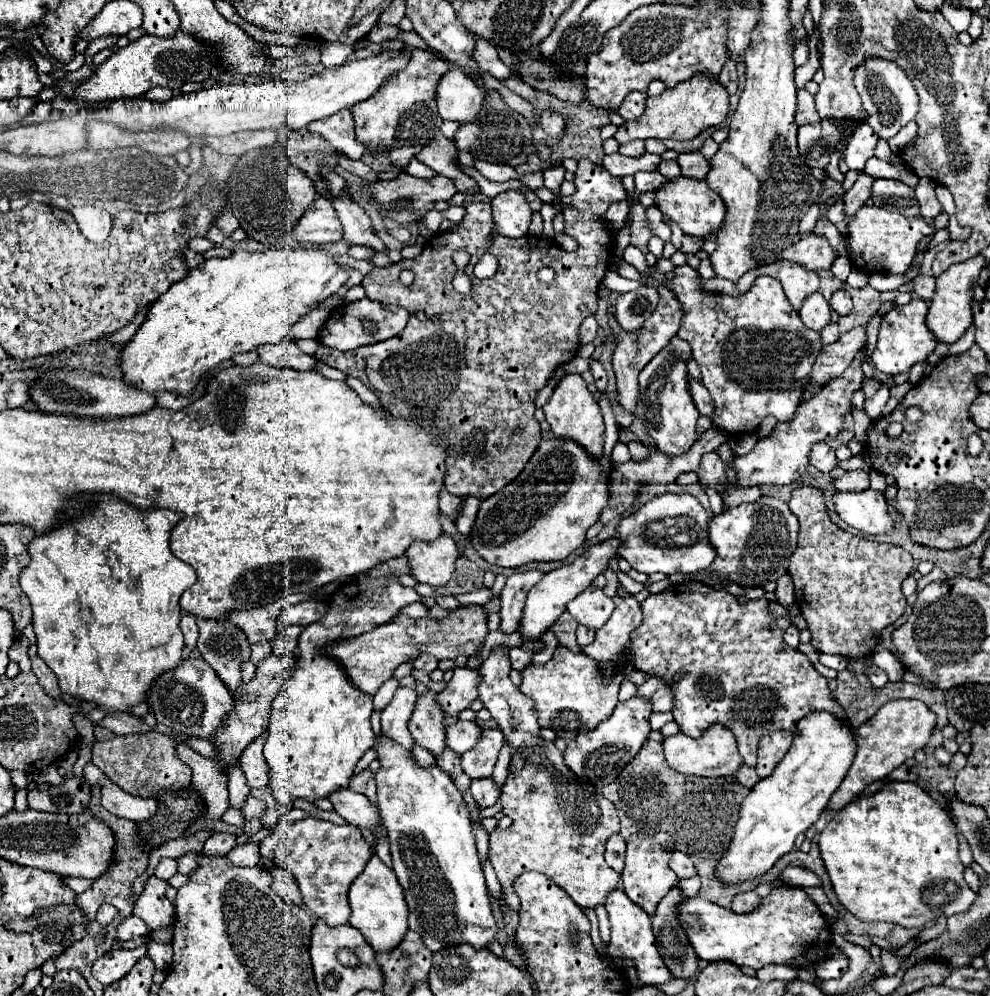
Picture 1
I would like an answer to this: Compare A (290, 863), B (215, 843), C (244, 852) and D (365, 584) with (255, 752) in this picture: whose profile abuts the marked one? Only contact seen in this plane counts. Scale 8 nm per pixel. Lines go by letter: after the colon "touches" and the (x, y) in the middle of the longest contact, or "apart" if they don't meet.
A: apart
B: apart
C: apart
D: touches (263, 749)

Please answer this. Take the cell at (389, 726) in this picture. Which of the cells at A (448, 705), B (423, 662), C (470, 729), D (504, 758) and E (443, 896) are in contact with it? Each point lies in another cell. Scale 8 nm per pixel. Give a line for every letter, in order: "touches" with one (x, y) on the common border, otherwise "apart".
A: apart
B: apart
C: apart
D: apart
E: touches (395, 743)

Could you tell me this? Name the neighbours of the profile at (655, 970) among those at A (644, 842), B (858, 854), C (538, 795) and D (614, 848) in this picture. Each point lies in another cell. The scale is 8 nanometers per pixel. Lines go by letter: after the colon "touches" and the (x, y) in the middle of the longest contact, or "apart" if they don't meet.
A: touches (637, 903)
B: apart
C: touches (608, 893)
D: apart

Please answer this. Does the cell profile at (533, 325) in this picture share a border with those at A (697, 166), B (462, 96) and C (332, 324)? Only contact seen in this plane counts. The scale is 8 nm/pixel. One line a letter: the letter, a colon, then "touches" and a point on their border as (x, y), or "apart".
A: apart
B: apart
C: touches (374, 342)

